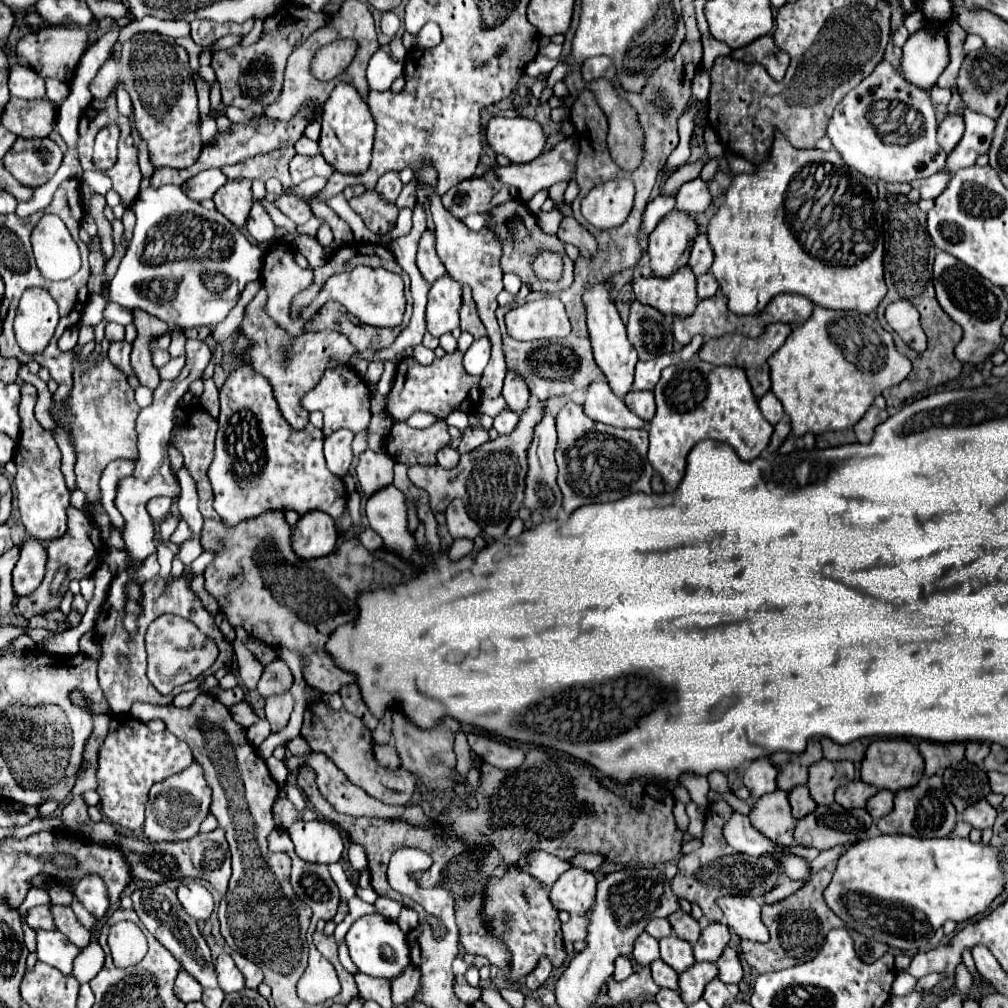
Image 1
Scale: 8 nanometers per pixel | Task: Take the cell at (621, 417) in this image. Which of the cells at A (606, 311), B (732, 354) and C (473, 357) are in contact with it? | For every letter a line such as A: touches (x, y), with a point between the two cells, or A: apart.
A: touches (612, 391)
B: apart
C: apart

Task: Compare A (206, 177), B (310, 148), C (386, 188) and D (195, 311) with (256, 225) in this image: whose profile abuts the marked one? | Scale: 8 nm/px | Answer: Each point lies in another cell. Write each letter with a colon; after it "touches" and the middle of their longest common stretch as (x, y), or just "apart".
A: apart
B: apart
C: apart
D: touches (250, 238)

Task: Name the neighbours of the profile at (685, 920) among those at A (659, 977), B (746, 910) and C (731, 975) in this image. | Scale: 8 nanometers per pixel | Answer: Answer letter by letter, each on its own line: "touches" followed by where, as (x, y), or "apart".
A: apart
B: apart
C: apart

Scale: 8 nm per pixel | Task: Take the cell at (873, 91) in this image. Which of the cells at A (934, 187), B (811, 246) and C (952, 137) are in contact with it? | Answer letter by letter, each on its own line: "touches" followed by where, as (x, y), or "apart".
A: touches (927, 176)
B: touches (850, 166)
C: touches (938, 142)

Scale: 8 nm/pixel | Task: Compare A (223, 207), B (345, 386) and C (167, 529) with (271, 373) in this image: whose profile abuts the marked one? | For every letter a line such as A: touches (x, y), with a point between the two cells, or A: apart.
A: apart
B: touches (318, 383)
C: apart

